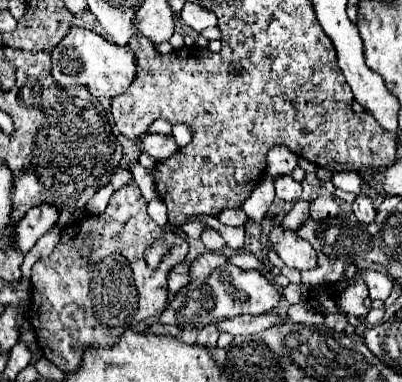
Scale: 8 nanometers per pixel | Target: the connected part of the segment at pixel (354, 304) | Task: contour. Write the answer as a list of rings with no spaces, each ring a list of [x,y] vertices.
[[[358,281],[354,283],[354,287],[348,287],[346,291],[342,291],[338,297],[336,297],[336,303],[342,311],[354,315],[354,317],[366,317],[368,315],[368,309],[364,305],[364,300],[368,297],[369,291],[364,281]]]

